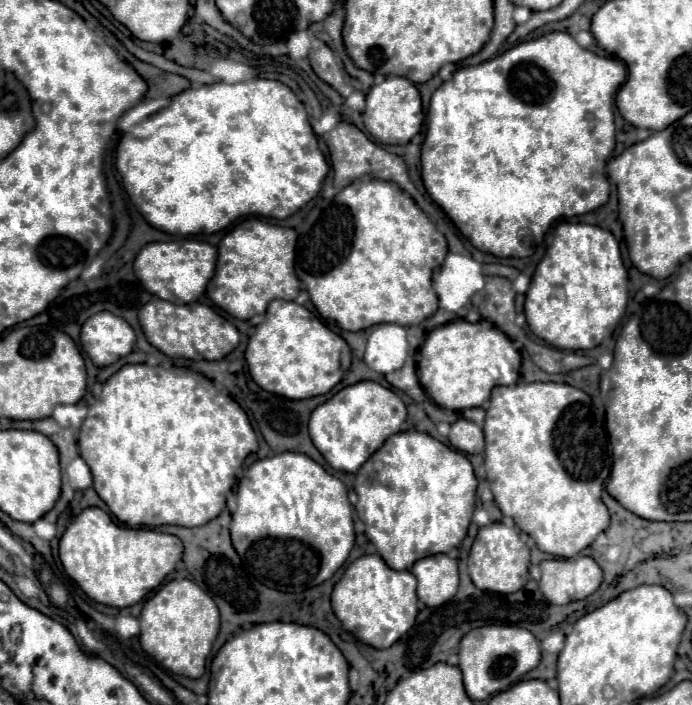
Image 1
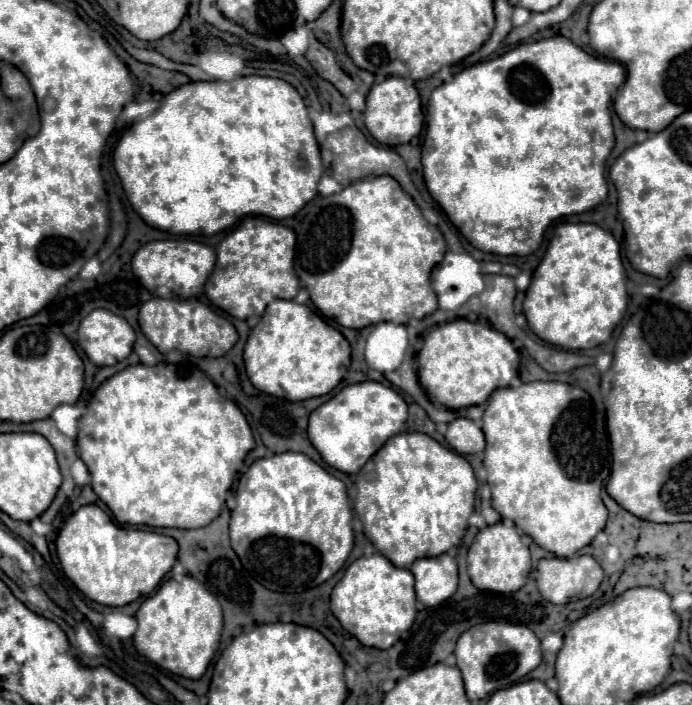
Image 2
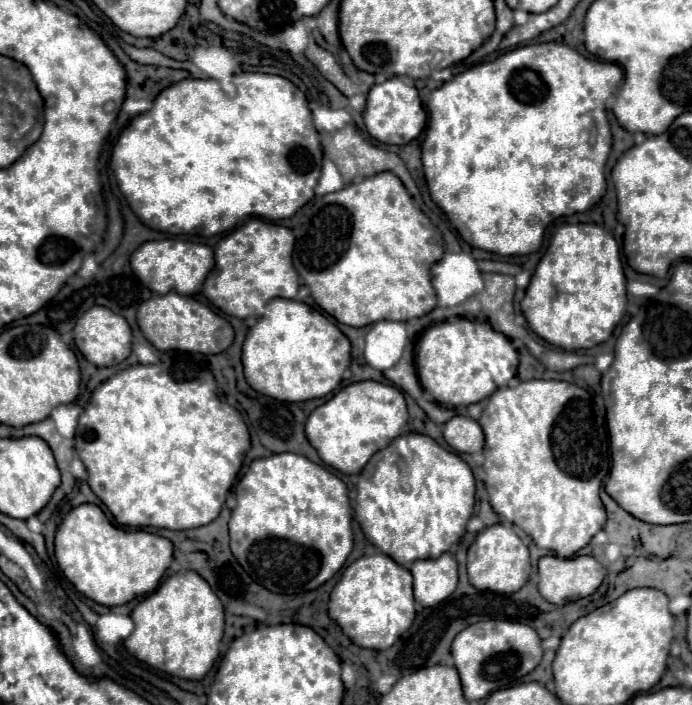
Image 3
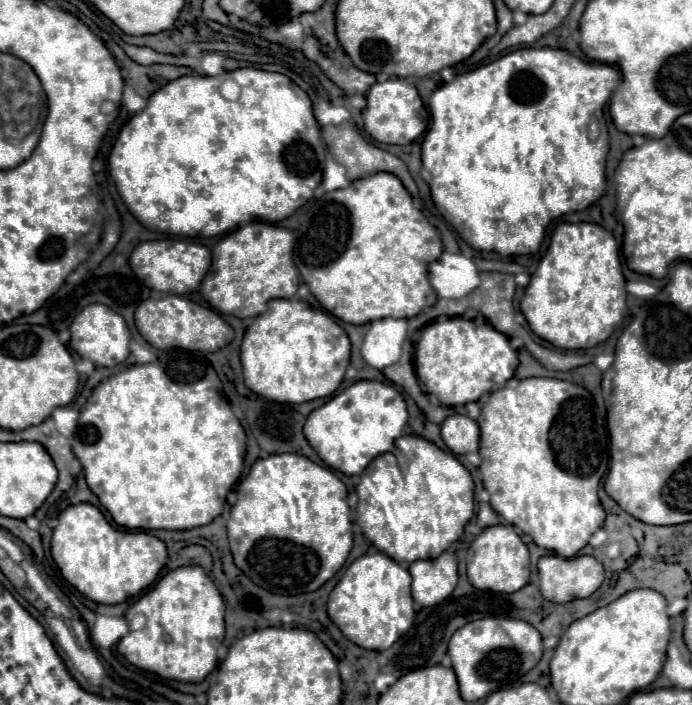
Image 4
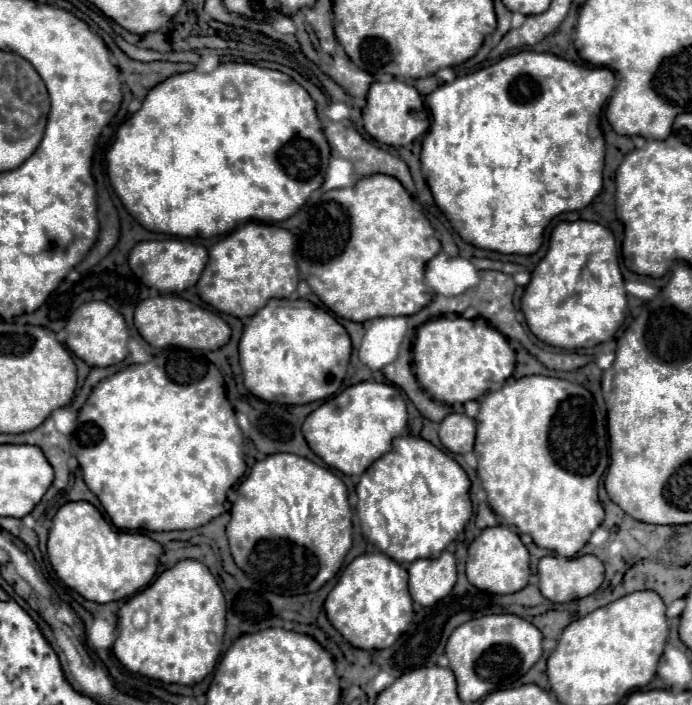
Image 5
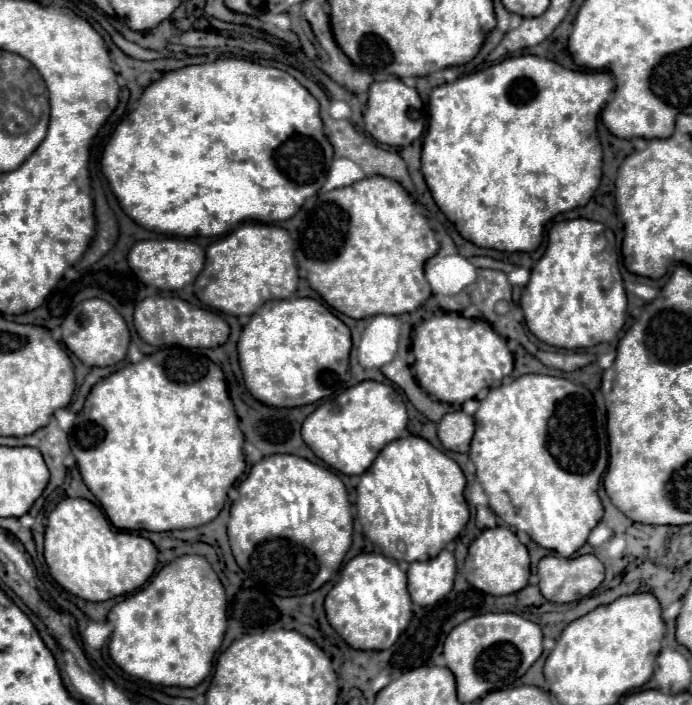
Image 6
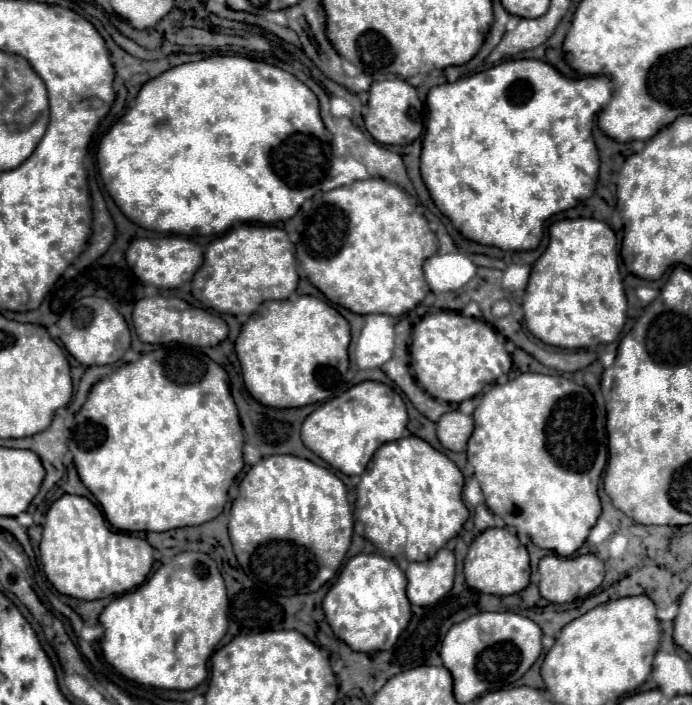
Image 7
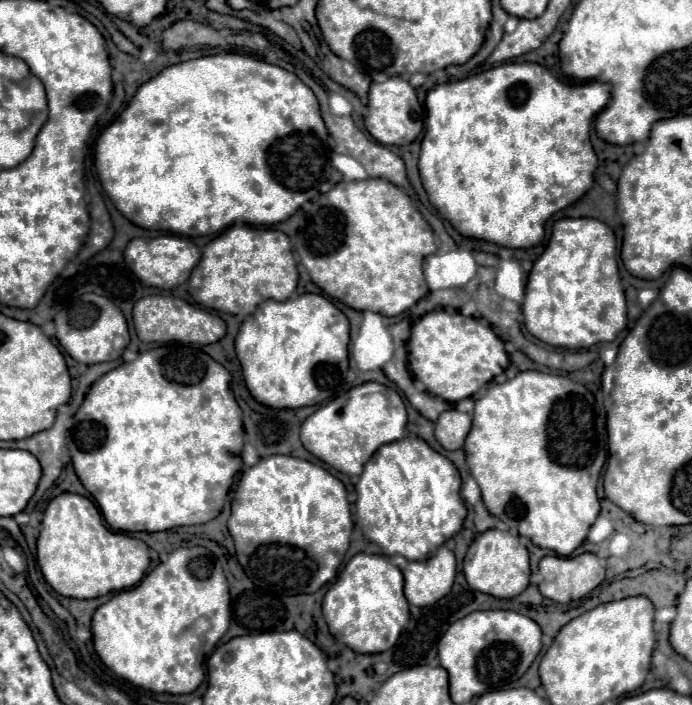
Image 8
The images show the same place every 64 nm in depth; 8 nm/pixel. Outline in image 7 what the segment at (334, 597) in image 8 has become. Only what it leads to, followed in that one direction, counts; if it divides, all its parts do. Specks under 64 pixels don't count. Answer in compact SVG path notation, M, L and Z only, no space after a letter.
M358 554L346 562L336 584L322 602L326 620L354 652L390 650L410 622L410 602L406 598L406 576L394 560L382 554Z

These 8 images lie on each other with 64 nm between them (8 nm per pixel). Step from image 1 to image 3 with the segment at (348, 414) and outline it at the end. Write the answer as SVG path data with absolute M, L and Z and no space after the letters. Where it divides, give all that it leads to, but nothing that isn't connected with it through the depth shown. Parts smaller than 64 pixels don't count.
M364 380L348 384L328 402L318 406L306 420L306 438L326 466L344 474L358 474L380 448L386 448L400 436L406 422L408 410L402 392L390 384Z

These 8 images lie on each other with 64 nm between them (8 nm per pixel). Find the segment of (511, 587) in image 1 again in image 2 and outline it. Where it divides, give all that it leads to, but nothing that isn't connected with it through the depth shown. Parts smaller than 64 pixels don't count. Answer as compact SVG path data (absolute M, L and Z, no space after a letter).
M502 522L486 526L476 534L468 550L468 576L472 584L480 590L490 590L498 594L510 594L520 590L526 584L530 574L530 550L522 544L516 528L508 528Z

